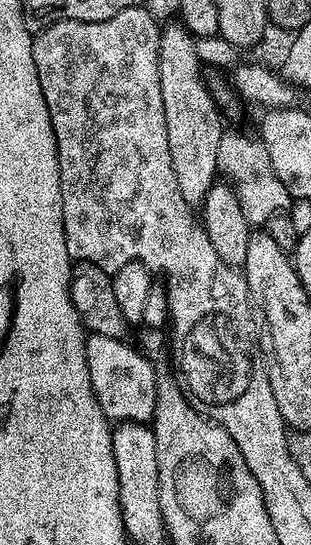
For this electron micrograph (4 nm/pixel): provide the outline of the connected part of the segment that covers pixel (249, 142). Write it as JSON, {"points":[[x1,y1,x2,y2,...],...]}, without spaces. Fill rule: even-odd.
{"points":[[222,131,219,138,218,173,235,190,235,198,239,198,239,210,243,210,243,218,247,218,250,226,264,226,273,215,286,211,291,204,287,186,279,182,275,169,271,167,271,158,267,158,265,143,256,135,248,136,245,132]]}

